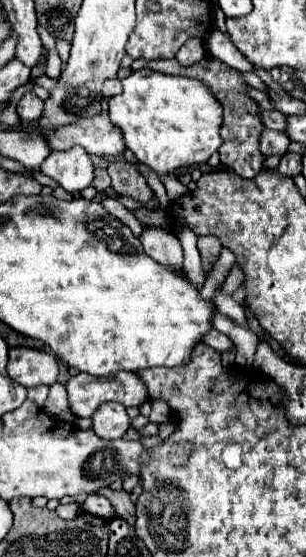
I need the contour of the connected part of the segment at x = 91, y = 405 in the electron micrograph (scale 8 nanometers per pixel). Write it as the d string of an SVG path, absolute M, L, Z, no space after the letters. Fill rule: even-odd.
M120 371L108 379L96 379L88 373L72 375L66 383L70 409L76 417L92 417L94 411L110 401L118 401L124 407L140 407L150 399L146 383L132 371Z

